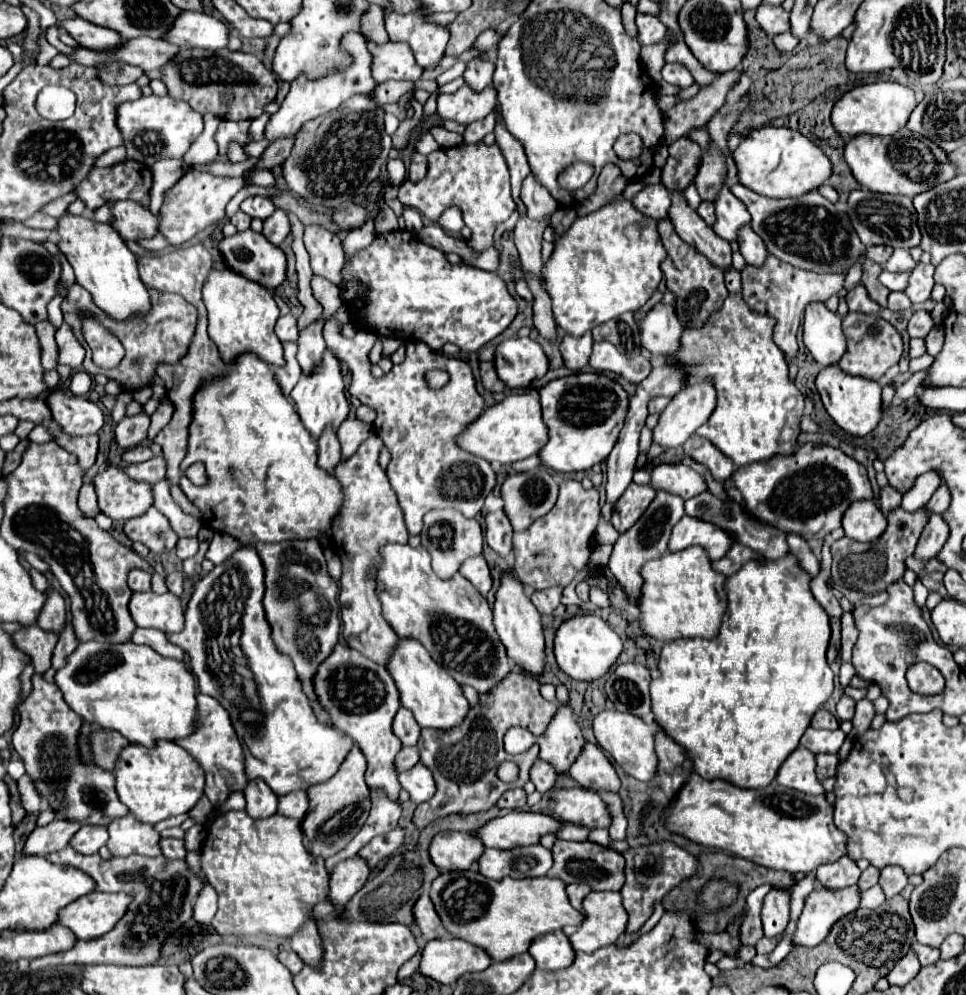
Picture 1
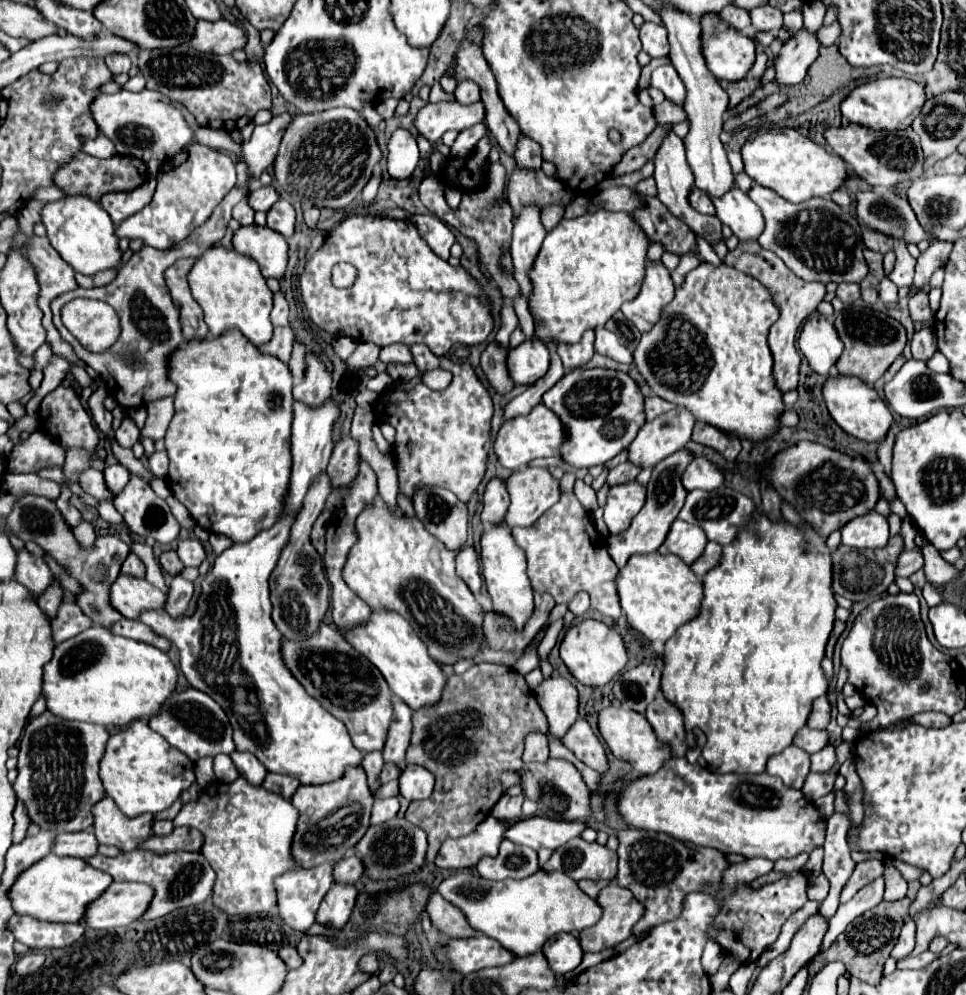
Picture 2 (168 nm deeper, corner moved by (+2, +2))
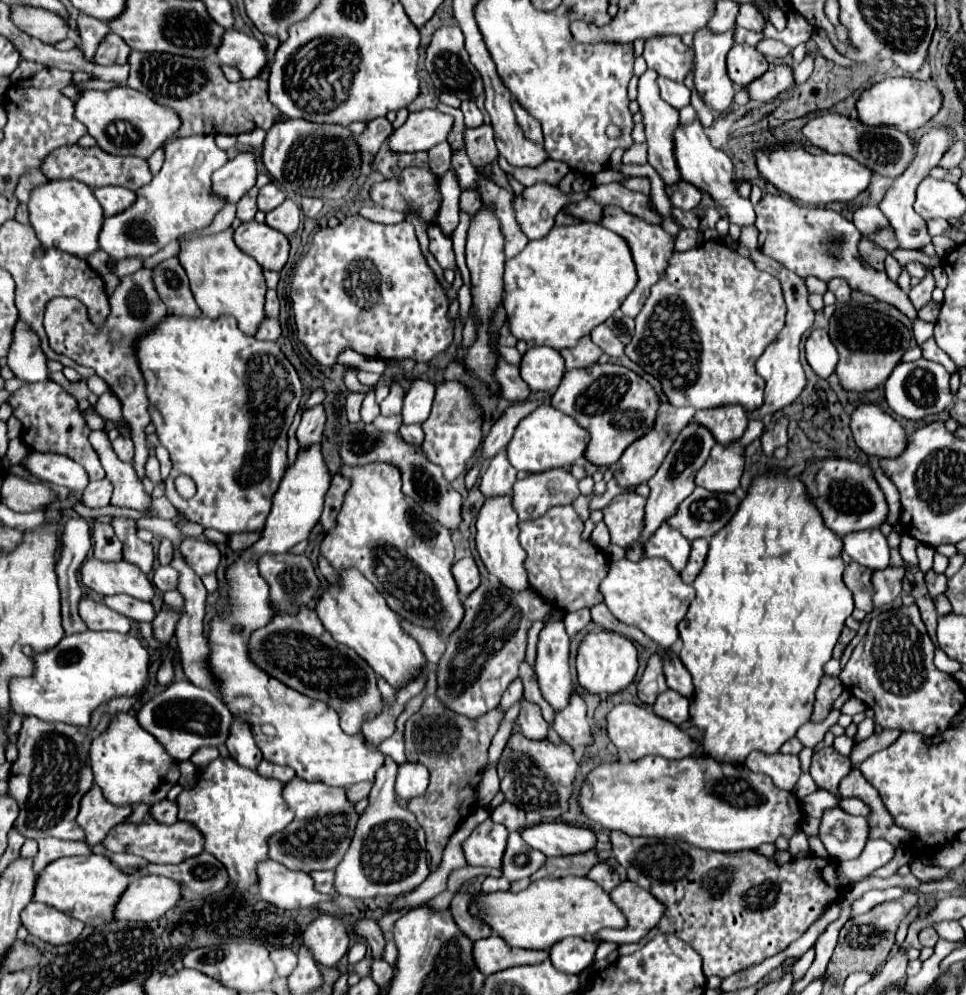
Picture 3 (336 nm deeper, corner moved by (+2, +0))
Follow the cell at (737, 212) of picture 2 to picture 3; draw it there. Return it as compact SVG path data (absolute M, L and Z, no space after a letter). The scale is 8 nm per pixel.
M694 120L692 124L678 124L676 130L672 132L672 140L674 140L674 158L676 158L682 180L686 180L686 182L694 184L696 188L708 192L716 200L716 204L722 206L720 210L722 210L722 214L726 214L728 222L738 224L738 226L754 224L756 214L754 214L752 202L742 198L738 194L734 182L732 182L732 172L734 172L732 160L722 150L716 150L710 144L708 136L704 134L700 120Z

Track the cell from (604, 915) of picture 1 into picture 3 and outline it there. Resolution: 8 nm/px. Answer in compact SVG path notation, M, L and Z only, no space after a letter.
M630 880L618 884L610 892L616 906L626 914L628 926L622 930L600 930L596 936L604 942L616 942L616 944L628 944L642 940L664 914L664 904L658 904L658 900L638 884L632 884Z

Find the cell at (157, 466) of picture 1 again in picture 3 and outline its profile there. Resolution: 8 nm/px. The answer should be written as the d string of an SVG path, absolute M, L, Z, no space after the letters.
M104 478L100 482L90 482L90 486L82 492L82 504L88 508L102 508L110 504L112 484Z

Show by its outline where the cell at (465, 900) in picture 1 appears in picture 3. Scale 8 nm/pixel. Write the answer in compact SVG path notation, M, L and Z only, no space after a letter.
M588 876L542 878L520 892L478 894L472 908L492 930L496 930L514 948L548 950L568 936L592 936L602 928L624 928L626 916L616 908L610 894Z

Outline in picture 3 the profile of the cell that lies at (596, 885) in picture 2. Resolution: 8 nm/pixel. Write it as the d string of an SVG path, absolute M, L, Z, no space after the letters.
M608 856L606 860L598 862L590 872L588 876L598 882L606 892L610 892L612 888L616 888L622 880L626 880L626 872L624 868L620 866L620 862L614 858L614 856Z

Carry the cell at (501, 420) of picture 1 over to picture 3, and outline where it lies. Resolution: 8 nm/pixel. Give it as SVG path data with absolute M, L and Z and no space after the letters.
M540 404L532 414L528 414L516 428L514 438L506 446L508 460L516 470L524 470L528 474L546 472L552 468L568 468L578 458L584 458L588 444L588 432L576 424L572 416L562 414L550 404Z

